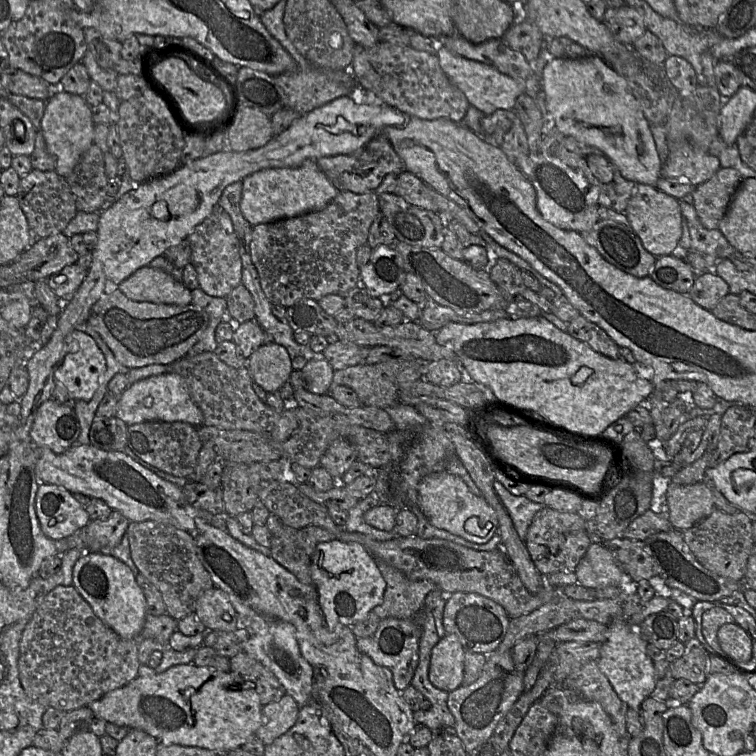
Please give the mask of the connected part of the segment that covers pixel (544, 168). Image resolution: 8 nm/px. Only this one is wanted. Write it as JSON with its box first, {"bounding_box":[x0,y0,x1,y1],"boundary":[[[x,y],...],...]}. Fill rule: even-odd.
{"bounding_box":[521,152,599,233],"boundary":[[[542,152],[529,153],[521,172],[529,179],[536,191],[537,209],[540,214],[555,226],[579,233],[590,230],[598,220],[599,190],[591,184],[582,171],[565,164],[559,158]]]}

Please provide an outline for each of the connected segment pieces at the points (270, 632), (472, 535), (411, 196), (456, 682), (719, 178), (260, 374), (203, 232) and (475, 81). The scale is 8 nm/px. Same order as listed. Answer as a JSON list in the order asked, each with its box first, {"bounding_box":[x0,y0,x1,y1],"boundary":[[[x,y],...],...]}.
[{"bounding_box":[243,620,313,705],"boundary":[[[269,620],[264,627],[249,637],[243,652],[261,662],[299,705],[305,705],[312,698],[313,667],[302,656],[296,638],[295,627],[285,621]]]},{"bounding_box":[416,470,499,544],"boundary":[[[446,470],[429,474],[420,482],[416,506],[436,528],[446,530],[469,542],[485,544],[499,534],[494,509],[482,496],[473,494],[465,482]]]},{"bounding_box":[394,170,440,214],"boundary":[[[404,170],[398,174],[394,194],[402,197],[411,205],[440,214],[438,205],[433,199],[433,191],[434,189],[424,183],[420,178]]]},{"bounding_box":[429,634,465,692],"boundary":[[[447,634],[432,649],[429,679],[438,689],[451,692],[463,684],[465,649],[457,635]]]},{"bounding_box":[691,167,743,229],"boundary":[[[721,167],[708,181],[696,186],[691,193],[701,224],[717,229],[743,178],[734,168]]]},{"bounding_box":[246,343,293,393],"boundary":[[[276,343],[259,347],[247,359],[246,367],[252,380],[267,393],[278,391],[293,371],[288,351]]]},{"bounding_box":[186,205,242,298],"boundary":[[[216,205],[211,214],[195,227],[186,239],[191,247],[191,263],[197,272],[199,287],[210,296],[226,298],[242,283],[240,241],[229,214]]]},{"bounding_box":[436,46,524,115],"boundary":[[[444,46],[439,47],[436,57],[451,83],[464,94],[471,106],[484,115],[499,109],[513,110],[517,98],[524,92],[514,79],[499,72],[495,67],[463,58]]]}]

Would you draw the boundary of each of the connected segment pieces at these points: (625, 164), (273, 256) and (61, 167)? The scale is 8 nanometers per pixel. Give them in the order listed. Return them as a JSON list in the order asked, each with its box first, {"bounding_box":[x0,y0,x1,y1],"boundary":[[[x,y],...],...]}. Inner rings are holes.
[{"bounding_box":[541,54,663,186],"boundary":[[[590,54],[581,59],[552,58],[543,69],[541,87],[547,113],[562,134],[572,136],[604,152],[627,180],[656,186],[661,176],[663,161],[657,152],[650,124],[644,117],[626,79],[600,56]]]},{"bounding_box":[250,191,379,308],"boundary":[[[340,191],[327,206],[320,210],[253,226],[250,243],[251,258],[268,300],[272,304],[288,308],[304,299],[318,301],[329,294],[344,296],[359,285],[360,268],[356,262],[356,252],[360,246],[367,243],[370,226],[379,212],[376,193],[356,194]]]},{"bounding_box":[41,88,95,178],"boundary":[[[56,88],[46,101],[41,124],[47,148],[55,160],[55,171],[66,178],[82,155],[94,143],[95,124],[92,119],[91,106],[86,102],[84,96]]]}]

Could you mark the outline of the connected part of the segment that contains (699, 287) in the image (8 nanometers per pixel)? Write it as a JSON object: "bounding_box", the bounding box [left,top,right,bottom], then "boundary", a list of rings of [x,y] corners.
{"bounding_box":[687,272,729,311],"boundary":[[[706,272],[698,275],[687,294],[696,304],[711,311],[729,294],[729,286],[720,276]]]}

